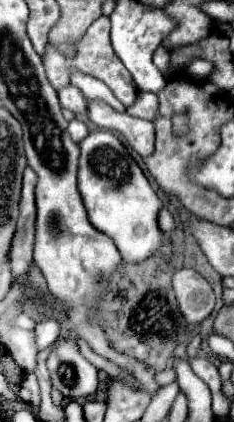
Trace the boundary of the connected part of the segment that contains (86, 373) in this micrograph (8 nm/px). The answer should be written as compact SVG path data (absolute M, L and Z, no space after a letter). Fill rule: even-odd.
M58 339L48 355L52 385L64 397L88 397L98 387L98 371L84 359L74 339Z

